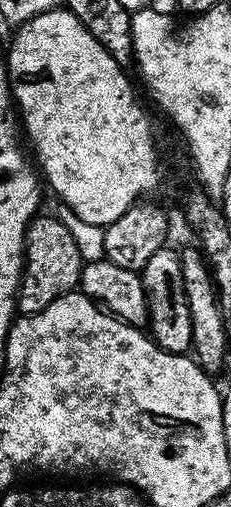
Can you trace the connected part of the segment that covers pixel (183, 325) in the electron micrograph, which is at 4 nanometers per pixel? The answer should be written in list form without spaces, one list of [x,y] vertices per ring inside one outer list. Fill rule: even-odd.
[[[167,246],[156,250],[156,254],[148,258],[148,266],[142,268],[140,275],[150,315],[149,335],[159,348],[180,356],[189,353],[192,348],[192,314],[188,310],[188,298],[184,290],[182,258],[172,248]]]

